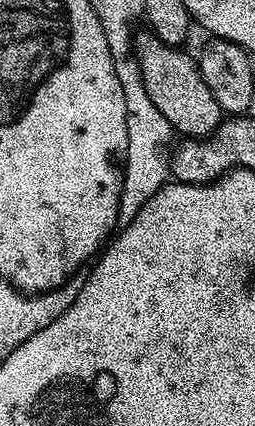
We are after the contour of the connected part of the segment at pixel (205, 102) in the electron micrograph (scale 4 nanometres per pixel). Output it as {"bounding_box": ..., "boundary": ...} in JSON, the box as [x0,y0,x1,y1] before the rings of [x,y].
{"bounding_box":[136,32,225,138],"boundary":[[[143,32],[136,35],[136,56],[142,68],[145,90],[149,90],[149,98],[153,98],[153,106],[165,114],[172,129],[178,135],[180,132],[180,137],[206,138],[216,135],[225,113],[199,72],[198,63],[194,59],[191,61],[183,50],[161,42],[154,32]]]}

